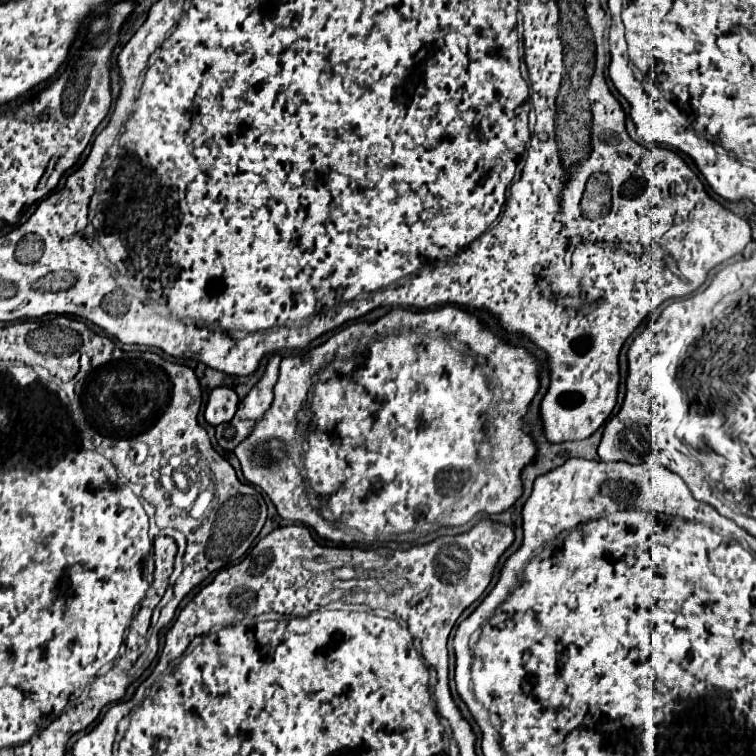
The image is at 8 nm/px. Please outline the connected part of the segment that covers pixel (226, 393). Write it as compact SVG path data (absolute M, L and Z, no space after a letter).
M217 387L209 393L209 401L205 407L205 421L213 427L227 423L235 417L237 407L239 407L237 393L227 387Z

